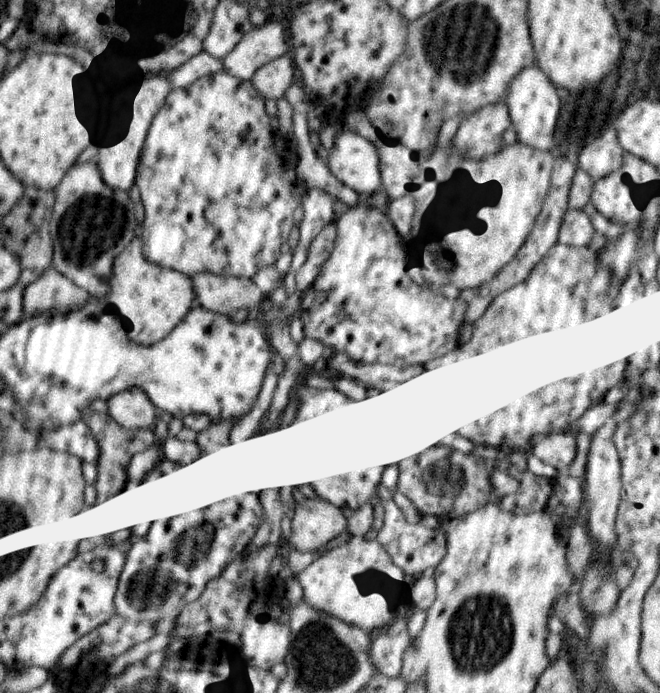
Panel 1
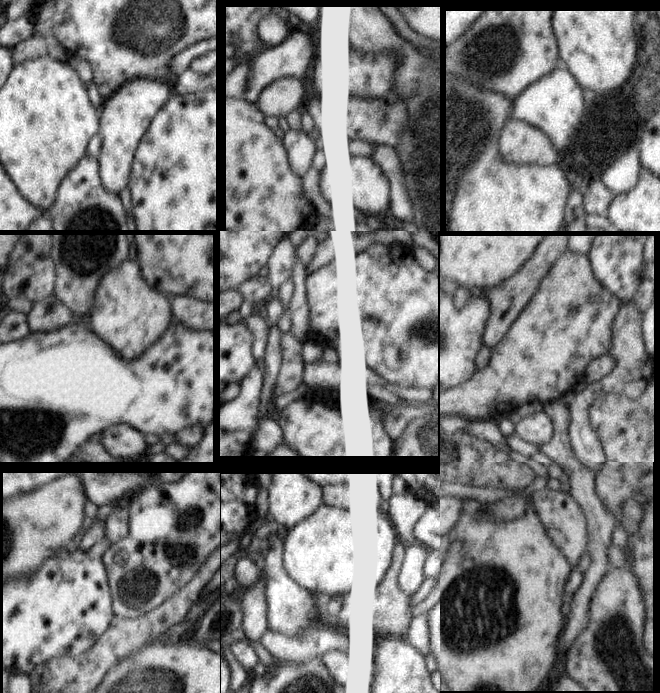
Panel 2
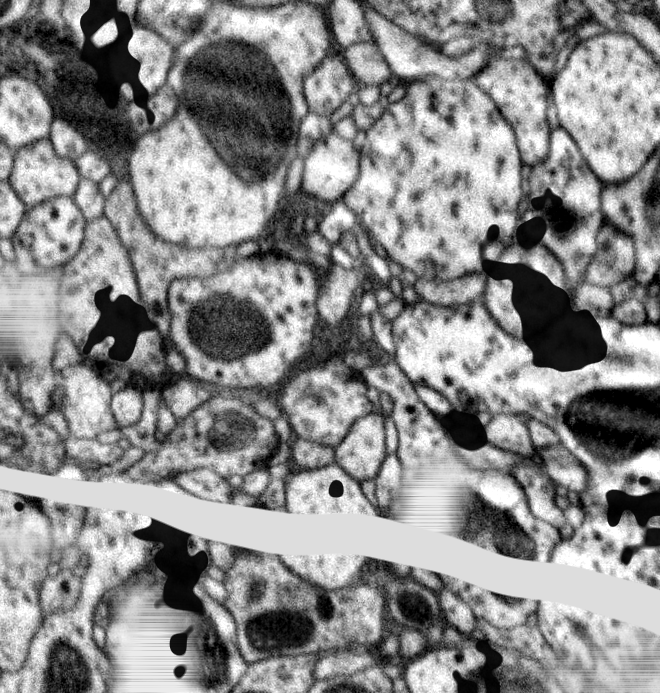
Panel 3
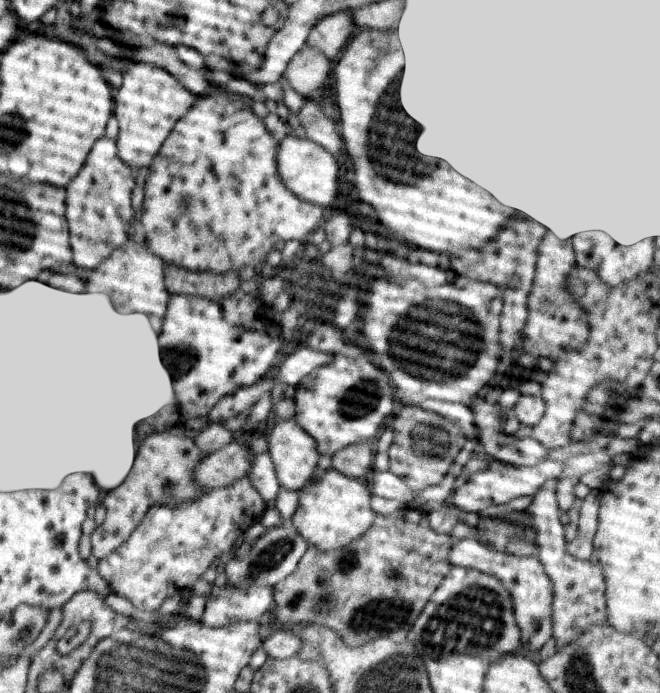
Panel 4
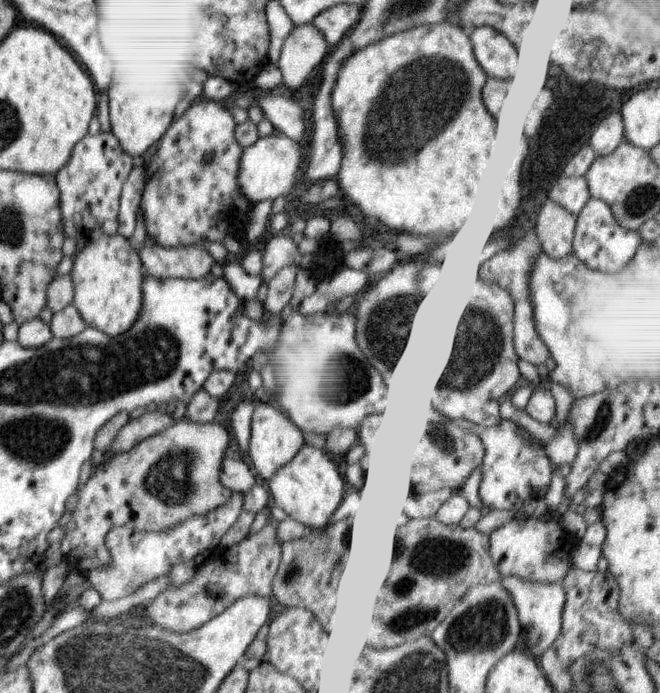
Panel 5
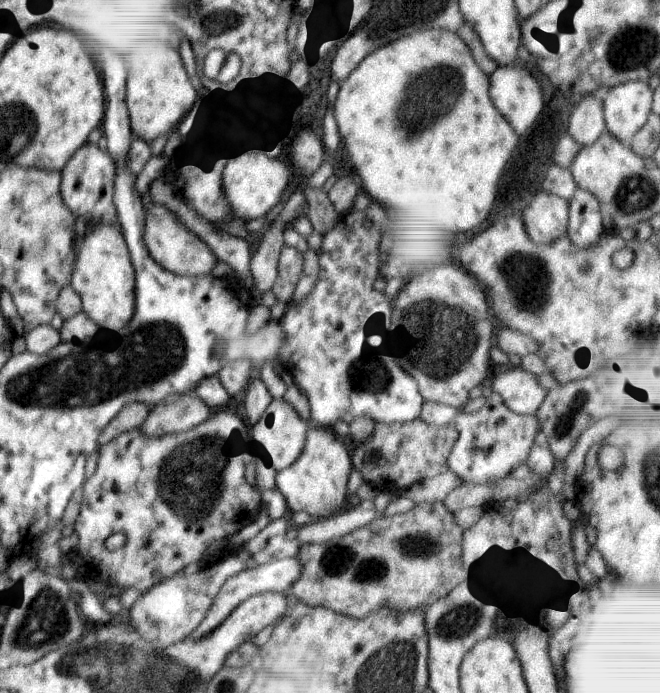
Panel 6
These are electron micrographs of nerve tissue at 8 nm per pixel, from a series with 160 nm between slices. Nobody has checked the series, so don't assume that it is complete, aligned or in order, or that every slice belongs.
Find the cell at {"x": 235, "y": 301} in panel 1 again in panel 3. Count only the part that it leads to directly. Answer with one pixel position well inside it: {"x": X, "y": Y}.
{"x": 448, "y": 295}

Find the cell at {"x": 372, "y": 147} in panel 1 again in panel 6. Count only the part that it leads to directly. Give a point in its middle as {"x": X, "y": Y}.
{"x": 252, "y": 183}

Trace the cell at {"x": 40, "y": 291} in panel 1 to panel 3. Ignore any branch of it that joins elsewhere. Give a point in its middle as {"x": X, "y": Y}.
{"x": 588, "y": 300}

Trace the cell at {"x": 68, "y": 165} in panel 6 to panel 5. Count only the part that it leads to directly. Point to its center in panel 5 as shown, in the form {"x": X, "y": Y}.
{"x": 98, "y": 169}

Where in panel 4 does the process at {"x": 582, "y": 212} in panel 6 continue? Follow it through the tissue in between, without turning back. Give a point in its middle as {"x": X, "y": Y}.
{"x": 619, "y": 252}

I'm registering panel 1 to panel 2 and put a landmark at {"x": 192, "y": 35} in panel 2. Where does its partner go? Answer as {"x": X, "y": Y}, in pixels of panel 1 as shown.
{"x": 199, "y": 17}

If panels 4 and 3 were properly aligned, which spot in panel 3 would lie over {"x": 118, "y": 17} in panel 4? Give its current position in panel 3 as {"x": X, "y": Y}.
{"x": 546, "y": 0}

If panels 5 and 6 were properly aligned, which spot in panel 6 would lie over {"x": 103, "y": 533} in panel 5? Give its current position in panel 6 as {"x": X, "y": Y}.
{"x": 118, "y": 537}

